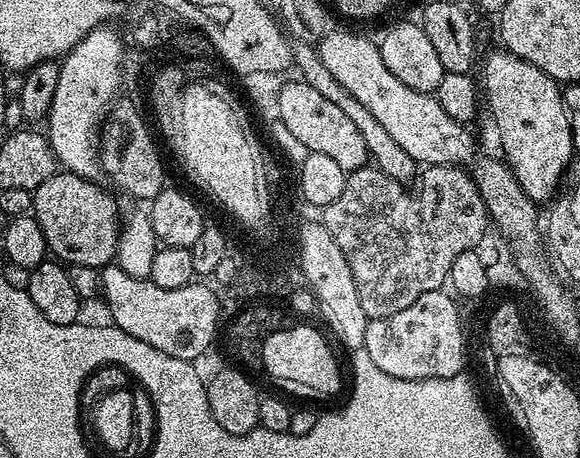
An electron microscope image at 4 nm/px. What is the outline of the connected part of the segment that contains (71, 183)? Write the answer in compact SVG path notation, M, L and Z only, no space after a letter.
M57 172L33 191L31 210L37 224L41 224L41 232L45 232L48 251L60 263L102 268L115 262L121 213L99 184L76 174Z

